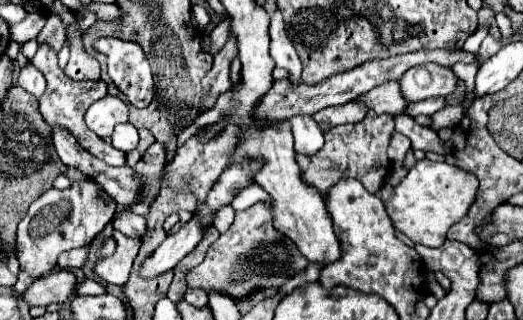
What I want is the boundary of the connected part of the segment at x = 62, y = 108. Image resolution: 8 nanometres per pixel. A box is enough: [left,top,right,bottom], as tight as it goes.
[31,43,125,167]

